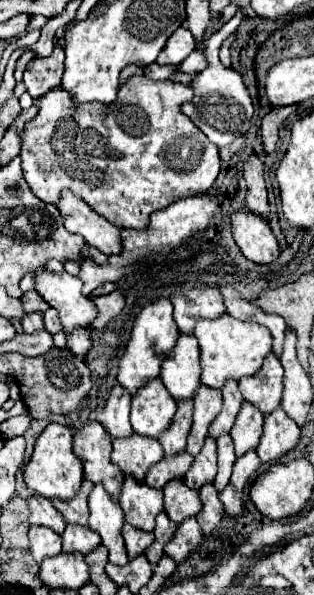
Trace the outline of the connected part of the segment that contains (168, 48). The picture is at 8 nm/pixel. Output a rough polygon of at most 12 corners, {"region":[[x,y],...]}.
{"region":[[184,27],[166,41],[156,63],[180,65],[196,41]]}

